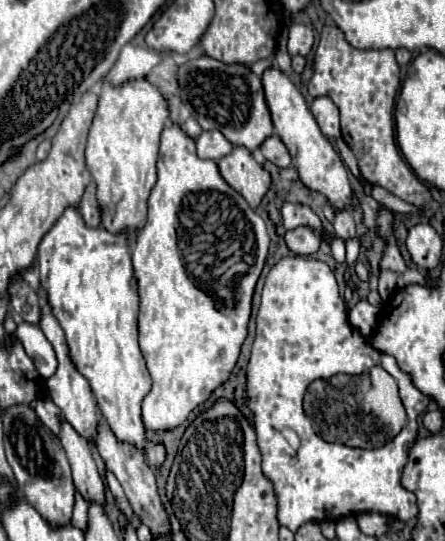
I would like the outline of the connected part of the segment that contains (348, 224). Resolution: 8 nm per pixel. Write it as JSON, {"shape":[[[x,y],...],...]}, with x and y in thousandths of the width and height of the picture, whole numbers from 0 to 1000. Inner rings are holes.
{"shape":[[[757,390],[757,394],[753,394],[748,427],[753,427],[753,434],[766,438],[771,445],[793,442],[793,438],[802,434],[802,431],[798,431],[798,409],[793,409],[789,390]]]}

